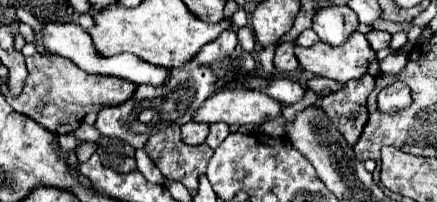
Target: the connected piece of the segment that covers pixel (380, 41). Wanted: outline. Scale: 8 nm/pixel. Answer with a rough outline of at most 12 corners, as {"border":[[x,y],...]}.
{"border":[[370,30],[366,40],[372,50],[388,48],[388,32]]}

